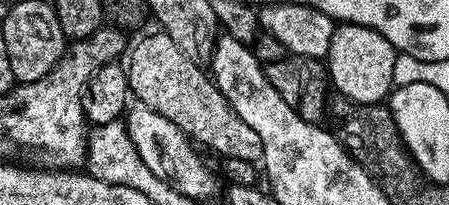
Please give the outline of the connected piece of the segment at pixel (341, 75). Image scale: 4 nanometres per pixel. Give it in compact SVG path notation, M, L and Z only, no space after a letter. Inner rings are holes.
M338 23L333 29L327 57L327 71L334 89L355 104L380 104L394 87L396 48L373 28L358 24Z

